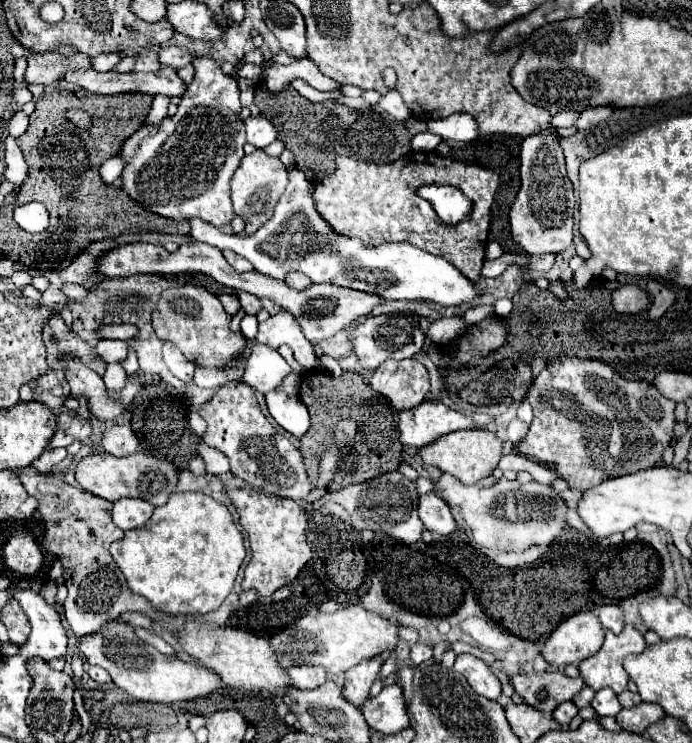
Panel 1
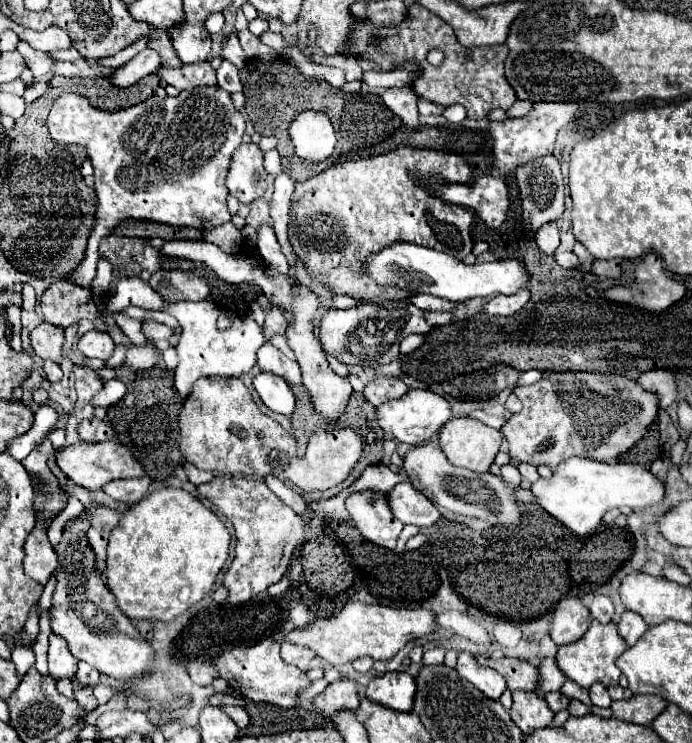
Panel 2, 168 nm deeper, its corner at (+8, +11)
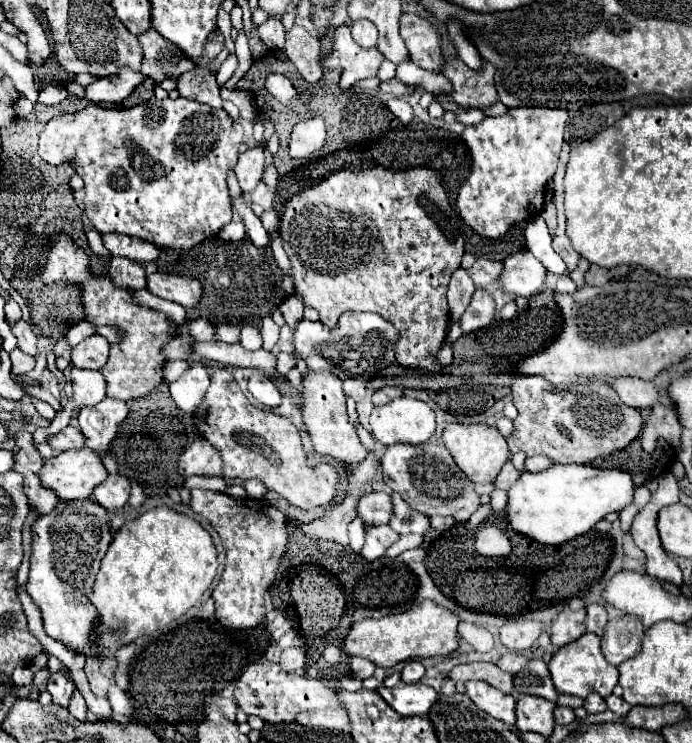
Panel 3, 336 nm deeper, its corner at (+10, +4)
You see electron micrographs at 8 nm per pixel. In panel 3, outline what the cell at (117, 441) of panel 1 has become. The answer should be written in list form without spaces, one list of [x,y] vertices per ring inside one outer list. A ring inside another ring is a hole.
[[[66,427],[66,429],[62,429],[58,435],[54,435],[54,437],[50,437],[48,439],[48,443],[52,445],[52,449],[54,451],[68,451],[68,449],[82,449],[84,447],[84,443],[86,443],[86,437],[84,437],[84,433],[80,431],[80,429],[76,429],[76,427]]]

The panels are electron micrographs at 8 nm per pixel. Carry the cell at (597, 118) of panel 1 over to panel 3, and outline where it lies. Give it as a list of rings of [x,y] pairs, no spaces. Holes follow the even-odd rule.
[[[518,107],[510,109],[510,113],[502,117],[486,117],[480,125],[470,125],[464,129],[462,137],[472,153],[472,171],[470,179],[466,179],[458,191],[456,207],[460,217],[466,221],[468,227],[474,229],[484,239],[498,239],[502,237],[512,223],[532,219],[540,215],[544,207],[544,191],[546,181],[556,173],[558,153],[564,143],[564,127],[568,121],[566,109],[546,109],[546,107]]]

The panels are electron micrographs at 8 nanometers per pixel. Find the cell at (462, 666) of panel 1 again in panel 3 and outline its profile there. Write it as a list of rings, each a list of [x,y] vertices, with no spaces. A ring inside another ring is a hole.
[[[466,681],[466,695],[488,715],[512,725],[516,721],[516,699],[512,695],[504,695],[496,687],[488,685],[486,681]]]

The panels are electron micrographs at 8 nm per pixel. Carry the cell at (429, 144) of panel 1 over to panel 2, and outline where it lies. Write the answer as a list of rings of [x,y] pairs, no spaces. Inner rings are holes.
[[[406,86],[402,90],[390,88],[384,92],[382,100],[394,114],[398,114],[404,120],[406,126],[410,126],[410,128],[418,126],[418,108],[416,108],[418,94],[410,86]]]

